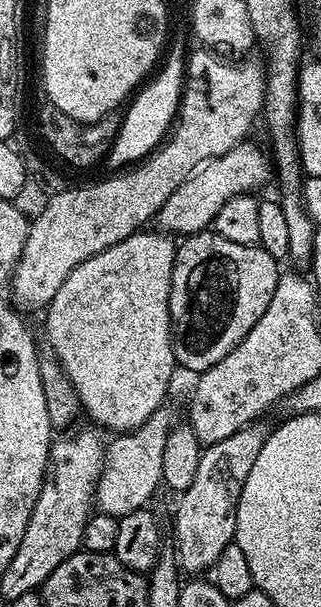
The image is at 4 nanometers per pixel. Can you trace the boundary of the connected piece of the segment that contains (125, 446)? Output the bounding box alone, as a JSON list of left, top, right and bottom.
[95,407,175,517]

